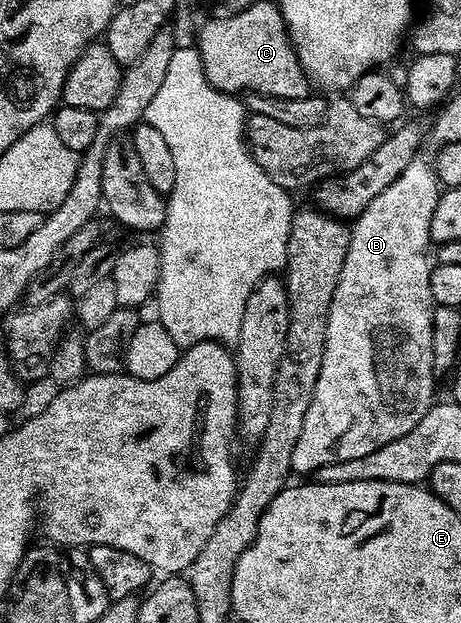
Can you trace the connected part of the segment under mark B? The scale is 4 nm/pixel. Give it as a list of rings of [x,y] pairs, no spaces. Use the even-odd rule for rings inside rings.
[[[423,157],[415,158],[381,193],[373,200],[373,205],[365,213],[361,213],[359,218],[354,220],[351,227],[351,240],[349,249],[345,253],[345,265],[341,265],[341,277],[337,281],[337,289],[333,293],[333,301],[329,305],[329,325],[325,333],[325,357],[321,357],[321,373],[317,373],[317,389],[313,389],[313,401],[309,401],[309,413],[305,413],[305,425],[301,429],[301,437],[297,437],[297,445],[293,448],[293,461],[291,470],[296,476],[310,476],[317,469],[321,469],[330,463],[340,463],[341,461],[353,461],[353,457],[365,457],[365,453],[373,453],[381,445],[389,445],[389,441],[397,441],[397,437],[405,437],[421,417],[430,409],[435,391],[437,376],[433,369],[433,313],[437,306],[433,293],[429,289],[429,277],[433,266],[432,260],[427,260],[427,247],[432,246],[431,241],[431,218],[433,209],[437,209],[437,201],[441,194],[441,184],[435,176],[434,166],[427,163]]]

